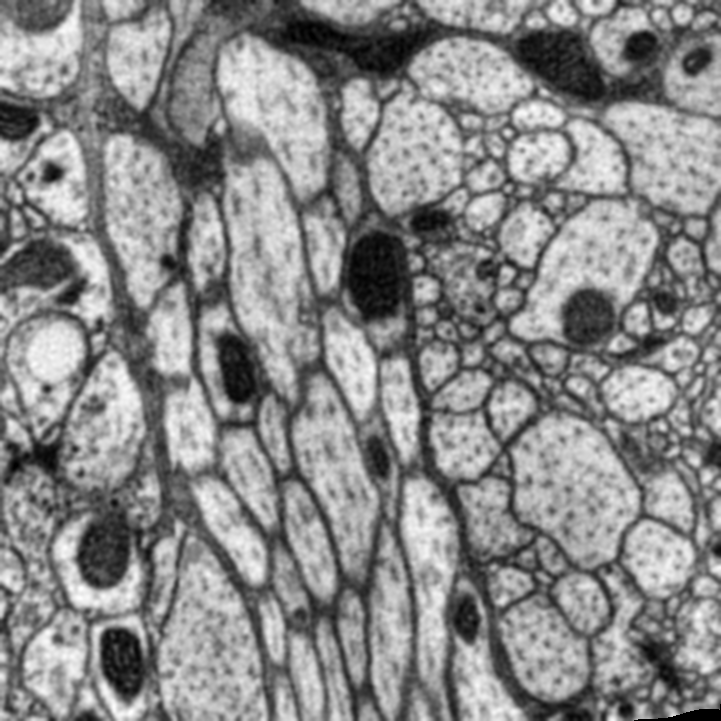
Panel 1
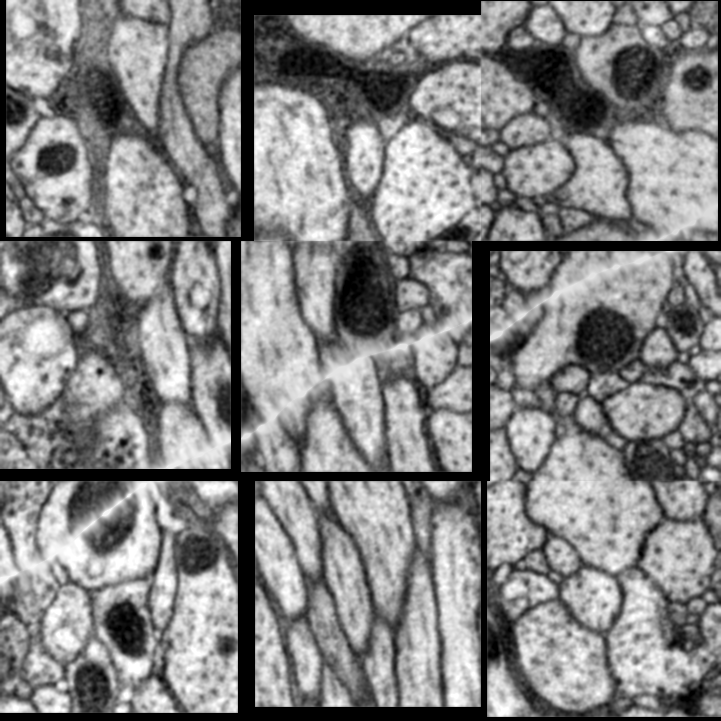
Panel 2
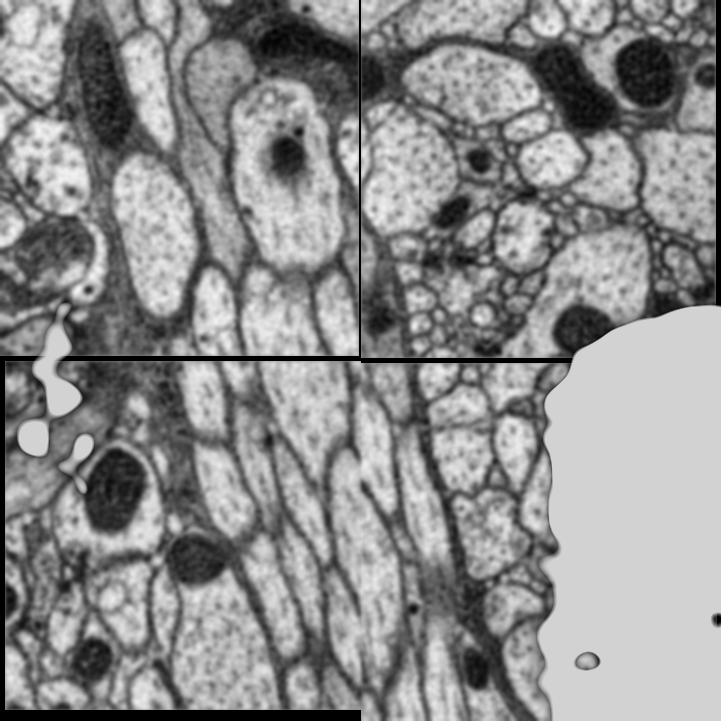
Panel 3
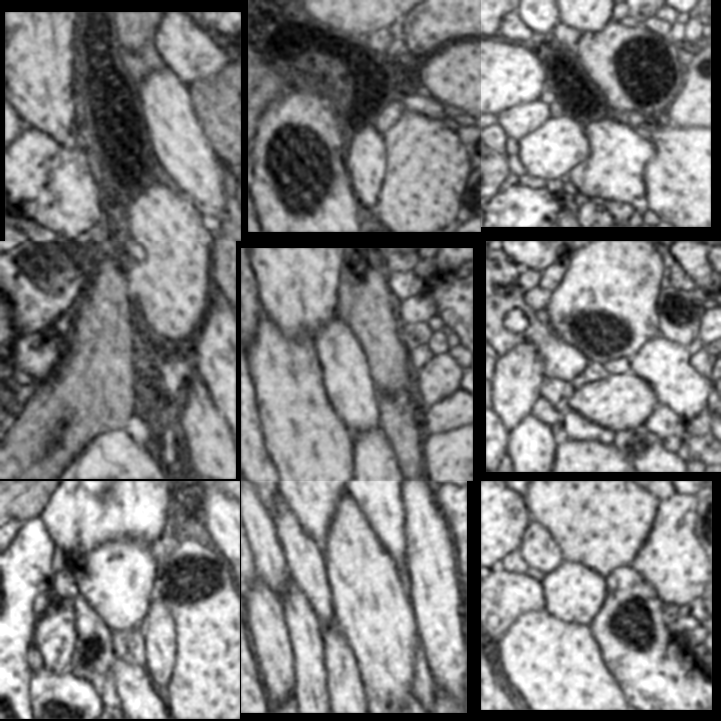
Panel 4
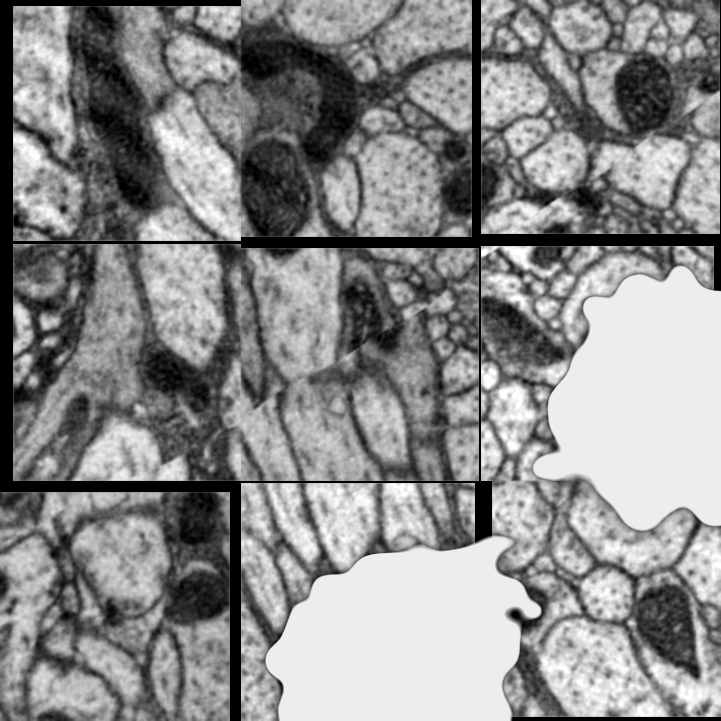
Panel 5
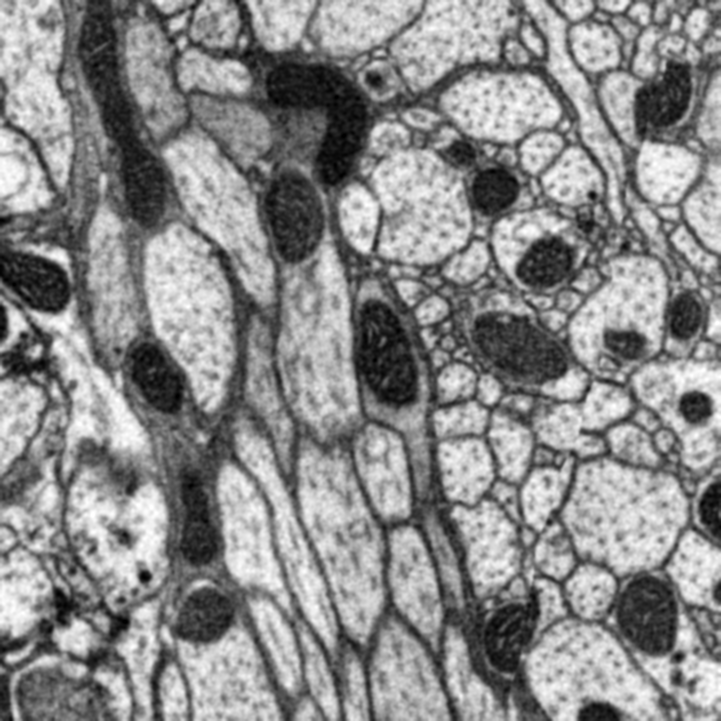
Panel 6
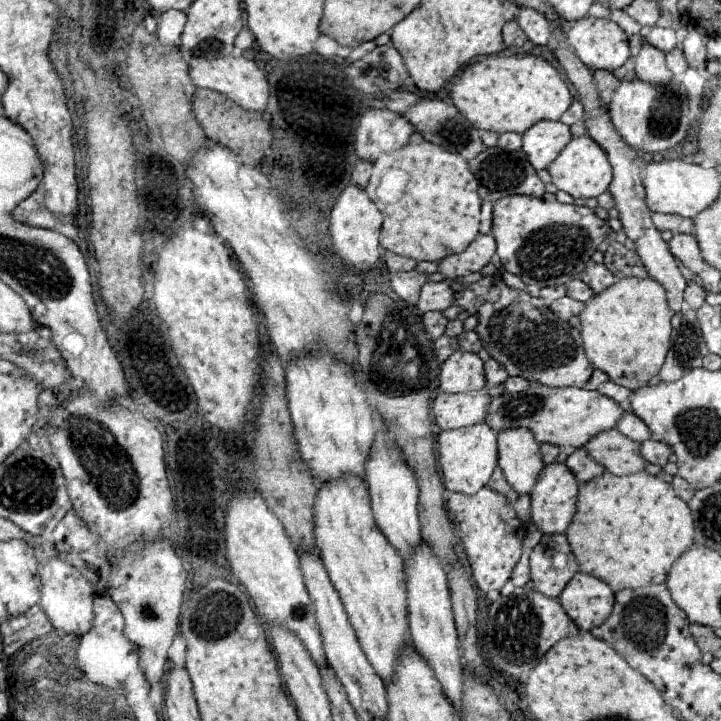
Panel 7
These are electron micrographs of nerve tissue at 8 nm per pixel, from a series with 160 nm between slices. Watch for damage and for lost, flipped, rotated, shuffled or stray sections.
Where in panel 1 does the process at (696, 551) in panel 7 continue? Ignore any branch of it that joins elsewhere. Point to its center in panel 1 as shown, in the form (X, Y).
(662, 561)

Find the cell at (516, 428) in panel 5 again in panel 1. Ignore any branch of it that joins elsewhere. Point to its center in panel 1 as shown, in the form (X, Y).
(597, 263)

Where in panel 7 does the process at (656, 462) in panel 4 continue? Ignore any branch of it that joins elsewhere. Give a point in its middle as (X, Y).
(620, 455)

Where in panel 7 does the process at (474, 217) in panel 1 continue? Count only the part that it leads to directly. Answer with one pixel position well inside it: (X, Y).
(472, 261)

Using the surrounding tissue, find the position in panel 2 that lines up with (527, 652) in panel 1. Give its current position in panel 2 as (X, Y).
(539, 654)

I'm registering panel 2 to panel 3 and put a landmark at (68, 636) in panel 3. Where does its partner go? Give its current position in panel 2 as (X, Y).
(67, 636)

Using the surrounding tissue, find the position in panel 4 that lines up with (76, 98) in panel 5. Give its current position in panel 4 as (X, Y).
(79, 97)

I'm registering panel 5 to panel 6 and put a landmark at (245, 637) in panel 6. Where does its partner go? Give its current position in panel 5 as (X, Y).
(252, 620)

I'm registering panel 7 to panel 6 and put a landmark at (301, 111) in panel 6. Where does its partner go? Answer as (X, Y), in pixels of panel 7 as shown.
(304, 99)

